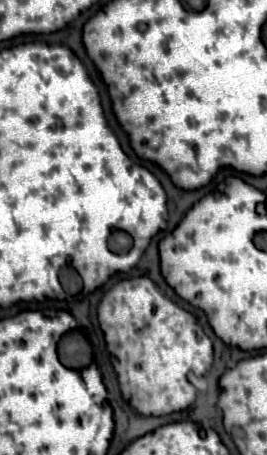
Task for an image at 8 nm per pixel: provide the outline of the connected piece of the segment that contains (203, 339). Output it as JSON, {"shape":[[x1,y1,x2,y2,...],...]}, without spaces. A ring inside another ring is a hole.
{"shape":[[148,277,124,279,116,283,98,305,98,323,104,333,106,347,110,351,112,365,118,375,118,385,122,397,130,407,144,417,162,417,186,409,194,397,196,389,188,381,188,373,204,375,212,365,212,341,202,331,202,327,192,319,188,311,178,307,174,301,164,297]]}

